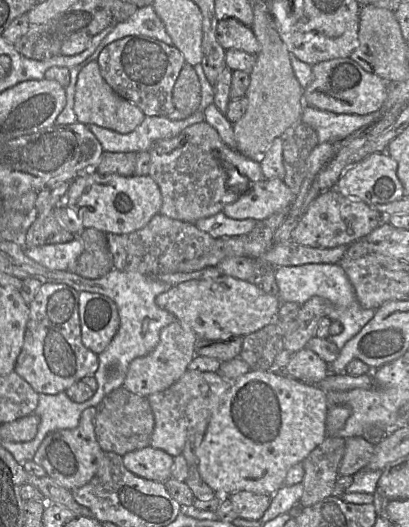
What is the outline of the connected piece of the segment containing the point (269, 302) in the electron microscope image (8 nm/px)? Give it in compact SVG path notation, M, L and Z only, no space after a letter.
M221 275L212 279L189 280L172 286L156 297L156 304L191 329L198 339L244 337L274 322L282 301L267 294L255 282Z

